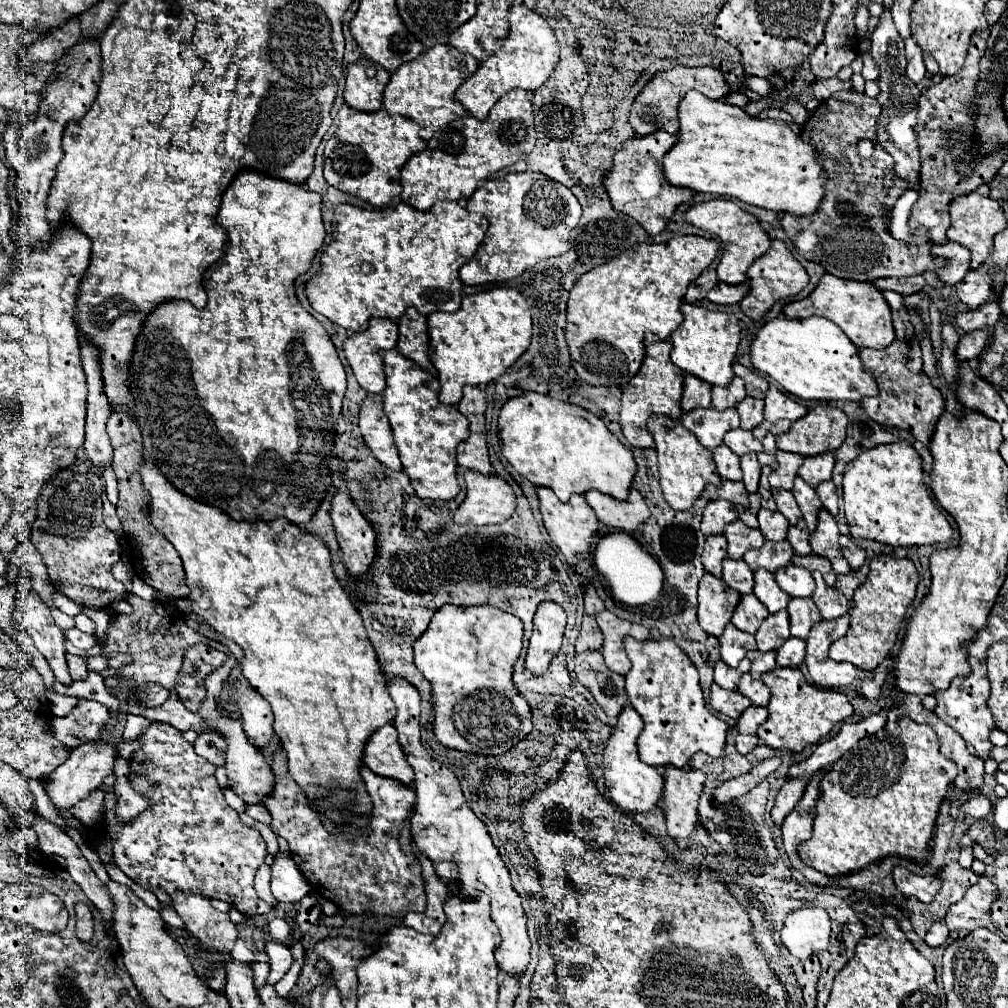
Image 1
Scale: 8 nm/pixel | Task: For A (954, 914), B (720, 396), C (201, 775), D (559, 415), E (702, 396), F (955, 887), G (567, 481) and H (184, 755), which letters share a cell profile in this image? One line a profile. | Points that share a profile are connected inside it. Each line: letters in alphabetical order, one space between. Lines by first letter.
A
B
C H
D G
E
F

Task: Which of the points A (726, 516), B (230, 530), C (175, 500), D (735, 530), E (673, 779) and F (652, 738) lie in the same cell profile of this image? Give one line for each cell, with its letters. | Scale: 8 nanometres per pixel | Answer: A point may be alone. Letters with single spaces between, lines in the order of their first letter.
A
B C
D
E
F

